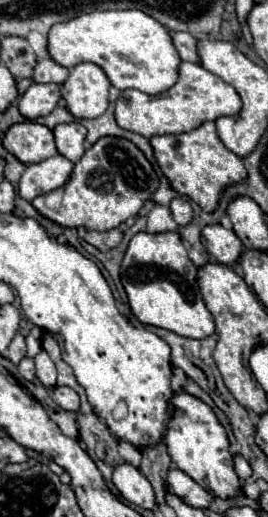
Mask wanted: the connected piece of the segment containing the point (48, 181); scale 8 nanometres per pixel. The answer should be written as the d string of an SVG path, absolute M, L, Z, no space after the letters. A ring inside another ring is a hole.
M54 155L42 163L28 165L18 183L18 195L26 201L32 201L38 195L54 191L68 181L72 169L74 163L62 155Z

